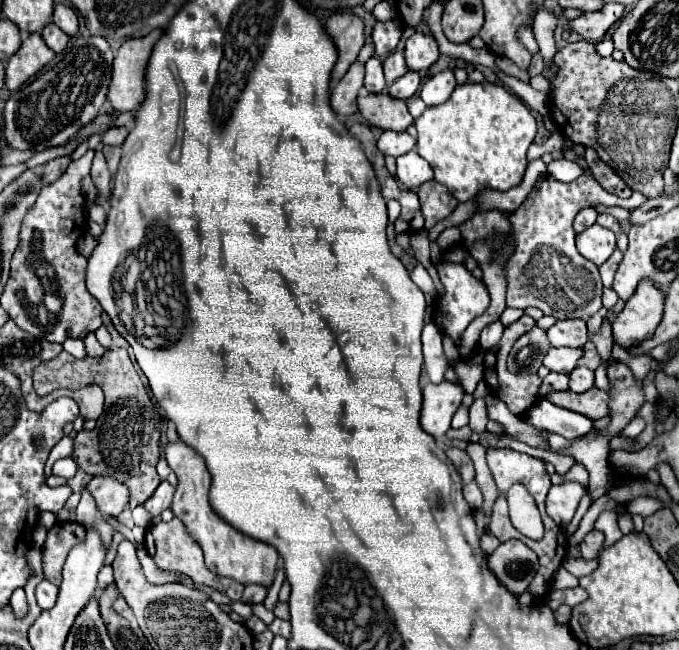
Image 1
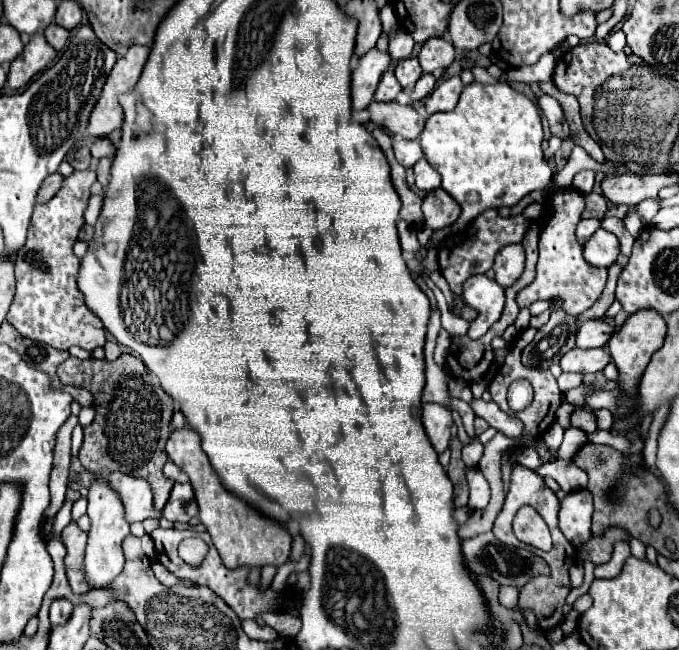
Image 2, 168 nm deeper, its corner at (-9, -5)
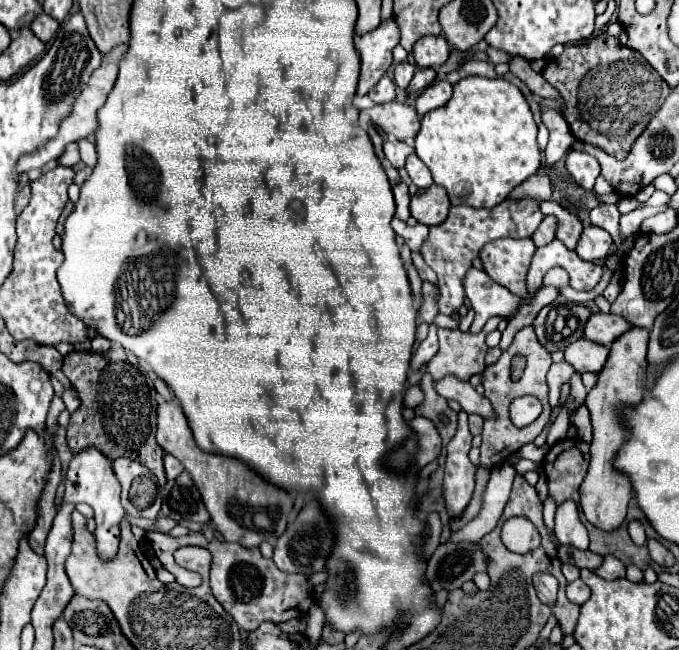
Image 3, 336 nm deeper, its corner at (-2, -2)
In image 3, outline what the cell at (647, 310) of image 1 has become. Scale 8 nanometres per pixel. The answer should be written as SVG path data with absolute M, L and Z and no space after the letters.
M632 327L624 335L620 335L612 347L610 357L598 375L598 383L586 397L586 407L592 417L592 429L594 439L590 445L590 469L588 475L580 487L580 507L586 519L602 529L602 531L614 531L618 529L626 519L628 501L632 497L632 485L628 483L628 477L618 473L614 469L614 457L624 443L626 427L622 427L618 409L620 405L638 405L646 391L646 345L648 345L648 331L640 327Z

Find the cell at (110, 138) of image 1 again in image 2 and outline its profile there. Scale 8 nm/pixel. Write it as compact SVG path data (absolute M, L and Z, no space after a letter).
M99 140L99 142L95 142L93 146L91 146L91 156L93 158L103 158L103 156L109 156L109 158L113 158L115 156L115 150L117 150L117 146L111 142L111 140Z

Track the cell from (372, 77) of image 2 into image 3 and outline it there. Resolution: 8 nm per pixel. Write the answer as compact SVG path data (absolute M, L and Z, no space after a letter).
M394 19L382 21L366 35L354 35L354 43L362 59L358 95L366 95L378 83L378 79L386 75L392 65L392 49L398 45L398 41L400 29Z

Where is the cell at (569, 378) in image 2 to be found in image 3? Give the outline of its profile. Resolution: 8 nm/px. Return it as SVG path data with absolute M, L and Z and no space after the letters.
M566 361L552 363L552 367L548 371L549 403L552 410L558 405L560 387L564 383L568 383L572 373L574 373L574 367L570 363L566 363Z

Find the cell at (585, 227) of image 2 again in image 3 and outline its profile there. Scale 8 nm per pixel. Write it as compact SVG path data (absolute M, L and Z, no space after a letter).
M544 201L540 205L544 215L554 215L558 219L558 227L556 227L556 239L560 239L568 249L574 249L580 233L582 233L582 223L576 215L572 215L570 211L566 211L564 207L560 207L554 201Z

